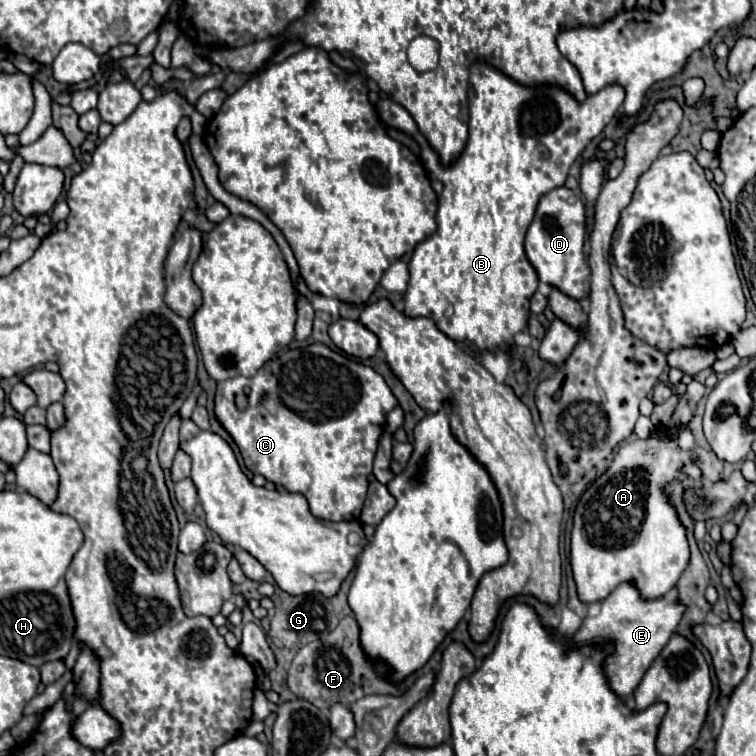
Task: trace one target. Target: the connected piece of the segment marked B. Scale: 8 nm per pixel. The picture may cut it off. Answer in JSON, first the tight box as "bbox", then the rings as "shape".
{"bbox":[378,62,626,352],"shape":[[[474,62],[472,68],[470,68],[470,88],[468,88],[468,98],[470,98],[470,136],[468,136],[468,144],[464,148],[464,152],[460,154],[460,158],[444,168],[440,162],[438,162],[438,156],[436,152],[428,146],[426,138],[420,134],[420,130],[416,128],[414,120],[410,118],[410,114],[404,110],[404,108],[398,108],[394,110],[392,102],[386,100],[386,102],[378,102],[378,112],[380,112],[380,118],[388,124],[388,126],[396,126],[398,130],[402,132],[408,132],[410,136],[416,138],[416,142],[422,146],[422,162],[424,162],[424,168],[428,174],[436,176],[438,180],[444,182],[444,190],[440,194],[440,204],[438,204],[438,214],[436,214],[436,222],[438,222],[438,230],[424,242],[420,242],[412,254],[412,260],[410,260],[410,282],[408,282],[408,288],[404,292],[404,316],[408,318],[416,318],[416,316],[426,316],[430,320],[434,320],[434,324],[446,334],[450,336],[452,340],[456,342],[470,342],[470,348],[474,352],[510,352],[510,348],[514,346],[514,334],[518,332],[524,332],[526,326],[528,326],[528,320],[530,320],[530,298],[534,296],[536,288],[538,288],[538,276],[536,276],[536,270],[532,268],[532,264],[528,262],[526,254],[524,254],[524,236],[526,236],[526,230],[534,218],[534,210],[538,206],[538,200],[542,194],[558,188],[558,186],[564,186],[564,180],[568,176],[568,170],[570,166],[574,164],[574,160],[584,152],[584,148],[590,144],[592,138],[596,138],[606,124],[612,122],[612,118],[616,116],[616,112],[620,110],[624,98],[626,98],[626,92],[622,90],[622,86],[618,84],[610,84],[606,86],[600,94],[592,94],[586,98],[584,104],[578,104],[568,92],[556,88],[556,86],[536,86],[536,88],[528,88],[528,86],[522,86],[518,82],[514,82],[512,78],[508,78],[506,74],[502,74],[500,70],[496,68],[490,68],[490,64],[486,62]]]}

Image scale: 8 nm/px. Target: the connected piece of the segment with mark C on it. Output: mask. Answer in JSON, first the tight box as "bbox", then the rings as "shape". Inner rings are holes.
{"bbox":[214,344,396,522],"shape":[[[310,344],[310,346],[304,346],[304,348],[288,348],[284,352],[280,352],[276,358],[272,358],[270,362],[266,362],[266,366],[262,366],[262,370],[258,370],[256,376],[252,378],[246,378],[246,376],[236,376],[236,378],[230,378],[226,382],[220,382],[218,384],[218,390],[216,390],[216,396],[214,396],[214,414],[218,418],[218,422],[224,426],[224,430],[232,436],[232,440],[236,442],[240,454],[242,454],[242,460],[244,460],[244,466],[254,472],[254,474],[262,474],[268,482],[274,482],[278,486],[284,486],[288,492],[300,492],[308,504],[310,504],[310,512],[316,516],[316,518],[322,518],[322,520],[330,520],[330,522],[352,522],[352,520],[358,520],[358,514],[362,512],[362,502],[366,498],[366,490],[368,490],[368,476],[372,474],[372,462],[374,462],[374,454],[376,454],[376,448],[378,448],[378,440],[384,432],[384,422],[386,422],[386,414],[388,410],[392,410],[396,406],[396,398],[392,394],[392,390],[388,388],[386,380],[374,372],[370,366],[364,366],[356,360],[350,360],[346,358],[344,354],[340,352],[334,352],[330,350],[328,346],[324,344]],[[236,394],[244,394],[246,400],[248,400],[248,406],[244,410],[238,410],[236,408]],[[266,398],[278,398],[282,402],[280,410],[276,416],[270,416],[268,410],[264,408],[264,400]]]}

